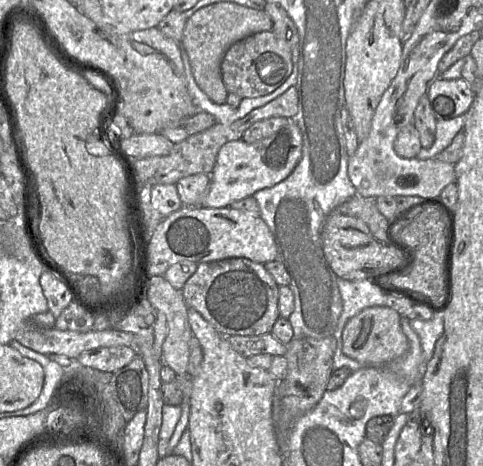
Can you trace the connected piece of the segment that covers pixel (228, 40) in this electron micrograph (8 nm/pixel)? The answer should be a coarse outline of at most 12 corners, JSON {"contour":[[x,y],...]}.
{"contour":[[204,6],[180,42],[194,79],[227,101],[221,62],[235,42],[272,21],[263,8]]}

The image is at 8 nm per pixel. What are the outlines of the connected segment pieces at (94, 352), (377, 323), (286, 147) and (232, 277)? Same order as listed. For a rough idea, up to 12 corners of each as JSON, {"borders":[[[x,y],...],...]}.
{"borders":[[[101,347],[82,352],[86,368],[114,373],[136,352],[130,347]],[[362,310],[346,324],[343,353],[381,367],[409,342],[401,315]],[[294,121],[224,144],[201,206],[223,208],[286,179],[302,155]],[[247,258],[198,264],[182,292],[223,336],[269,333],[279,285]]]}

